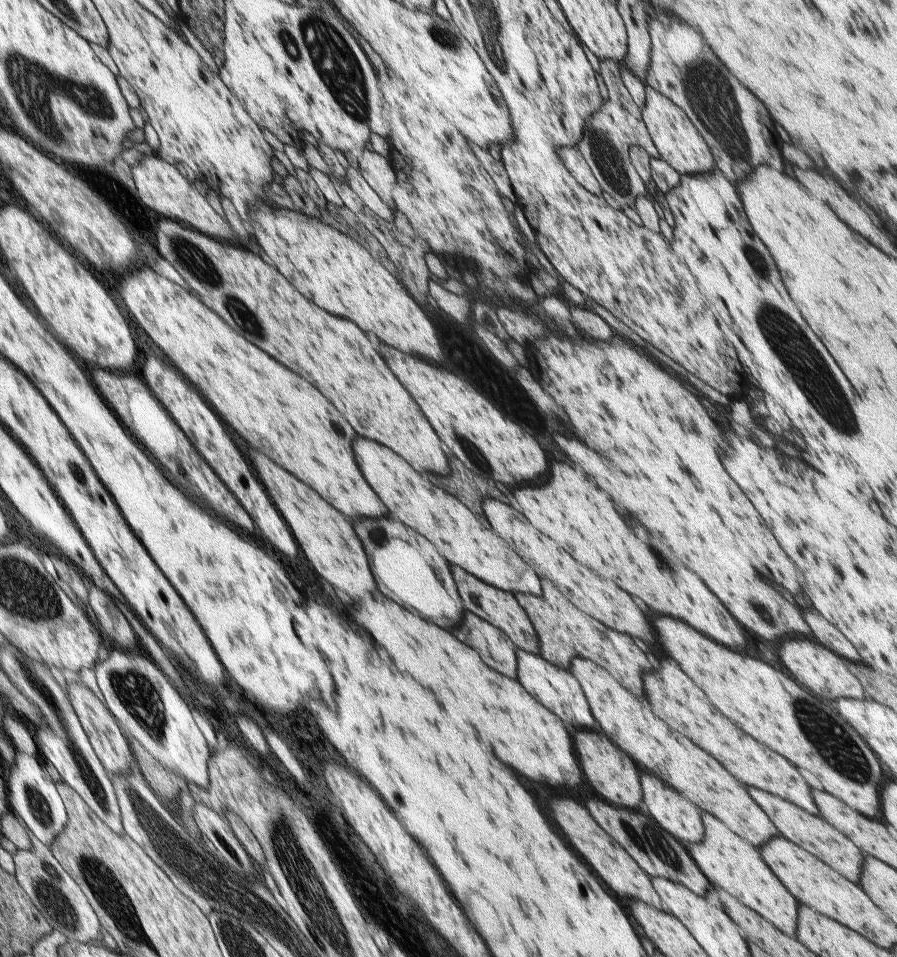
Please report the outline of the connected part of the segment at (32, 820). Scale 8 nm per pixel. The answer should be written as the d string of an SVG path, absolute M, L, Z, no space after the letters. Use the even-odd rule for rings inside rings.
M17 752L7 784L11 788L9 802L11 802L13 812L17 812L17 816L23 820L23 824L27 826L31 836L35 836L39 842L49 846L55 840L55 836L59 834L59 830L67 824L67 810L55 788L55 782L47 776L39 758L29 756L25 752Z

